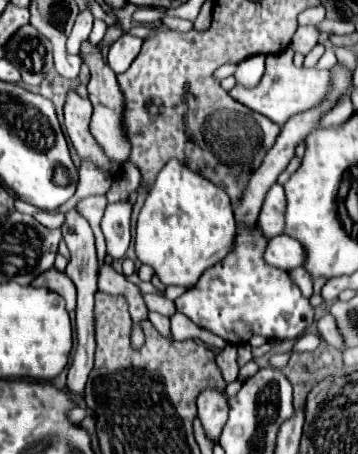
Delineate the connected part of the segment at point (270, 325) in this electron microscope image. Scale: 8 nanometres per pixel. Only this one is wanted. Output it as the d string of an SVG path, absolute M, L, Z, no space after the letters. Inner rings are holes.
M258 224L252 226L242 226L236 238L236 250L230 252L222 262L206 270L198 284L188 288L178 300L176 300L176 310L188 316L196 326L224 338L228 344L246 344L254 334L260 334L268 340L294 340L298 338L312 322L314 322L314 308L310 306L308 298L302 296L300 288L290 280L290 274L286 270L274 268L264 262L264 248L268 240L258 232Z

